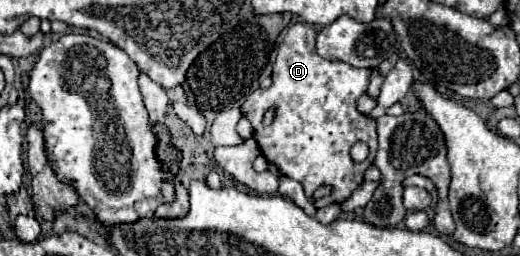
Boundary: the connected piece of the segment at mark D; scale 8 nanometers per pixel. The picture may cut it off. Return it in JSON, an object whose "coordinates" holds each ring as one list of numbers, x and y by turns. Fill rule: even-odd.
{"coordinates":[[295,23,287,29,273,65,273,85,253,91,241,105,241,113,251,121,253,137,263,157,273,163,281,175,301,183,309,199,319,185,333,187,329,197,311,199,313,205,321,209,331,203,343,203,363,183,367,167,375,161,377,131,375,119,357,111,357,99,367,91,371,71,319,57,315,37,317,31,307,23],[269,107,277,107,277,117,265,127,263,113],[355,141,369,145,369,157,363,163,355,163,349,157,349,149]]}

